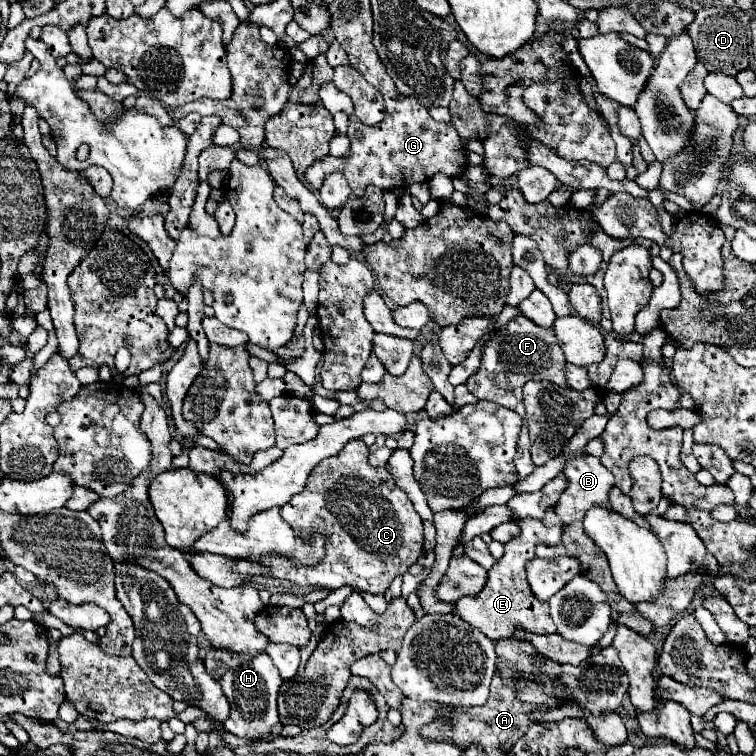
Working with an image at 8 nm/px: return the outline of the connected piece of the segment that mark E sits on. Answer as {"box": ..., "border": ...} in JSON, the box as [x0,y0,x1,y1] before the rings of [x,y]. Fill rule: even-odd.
{"box":[456,509,564,639],"border":[[[546,509],[542,519],[516,519],[520,525],[520,535],[510,539],[504,545],[502,559],[496,561],[496,565],[488,571],[486,587],[476,597],[466,597],[456,603],[456,615],[476,629],[480,629],[488,639],[508,639],[514,635],[514,627],[526,627],[526,631],[532,633],[556,633],[554,621],[550,619],[548,603],[538,603],[534,599],[528,583],[526,583],[526,563],[534,557],[534,547],[538,543],[550,543],[556,545],[564,523],[558,519],[554,509]]]}

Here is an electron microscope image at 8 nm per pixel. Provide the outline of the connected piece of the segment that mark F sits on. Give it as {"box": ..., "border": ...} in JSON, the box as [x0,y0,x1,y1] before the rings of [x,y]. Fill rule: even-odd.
{"box":[466,315,568,479],"border":[[[518,315],[506,325],[506,329],[498,331],[486,343],[486,347],[482,349],[482,367],[480,367],[480,371],[466,381],[468,391],[472,395],[476,395],[478,399],[494,401],[494,403],[522,415],[524,423],[522,423],[522,431],[520,431],[520,437],[518,437],[518,453],[516,453],[516,459],[514,459],[520,479],[528,477],[534,471],[534,463],[530,459],[530,439],[528,439],[526,411],[524,411],[524,403],[520,401],[522,387],[528,381],[550,381],[550,383],[556,383],[558,387],[566,389],[568,385],[566,385],[564,367],[566,367],[566,359],[564,359],[564,353],[562,353],[562,349],[558,345],[558,339],[556,339],[554,331],[538,327],[536,323],[526,319],[524,315]]]}

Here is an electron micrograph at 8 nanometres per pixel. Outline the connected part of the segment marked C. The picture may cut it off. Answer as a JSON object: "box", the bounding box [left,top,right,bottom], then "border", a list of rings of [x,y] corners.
{"box":[246,439,424,595],"border":[[[354,439],[354,441],[346,443],[346,447],[336,457],[324,459],[310,473],[310,479],[302,493],[294,495],[292,501],[288,501],[284,507],[280,507],[282,519],[296,531],[298,537],[302,537],[306,541],[316,533],[326,537],[326,545],[324,545],[326,555],[316,567],[298,565],[298,563],[292,563],[290,559],[284,559],[278,555],[262,555],[262,557],[246,557],[246,559],[268,567],[270,571],[266,573],[266,577],[286,579],[286,581],[292,581],[302,587],[314,585],[314,587],[324,587],[324,589],[338,589],[338,587],[350,585],[350,587],[358,587],[366,593],[384,595],[384,591],[390,587],[392,579],[396,575],[406,573],[416,563],[416,559],[422,555],[424,535],[422,535],[422,519],[414,511],[410,497],[396,485],[388,467],[372,467],[368,463],[368,455],[370,455],[370,451],[364,441]]]}

